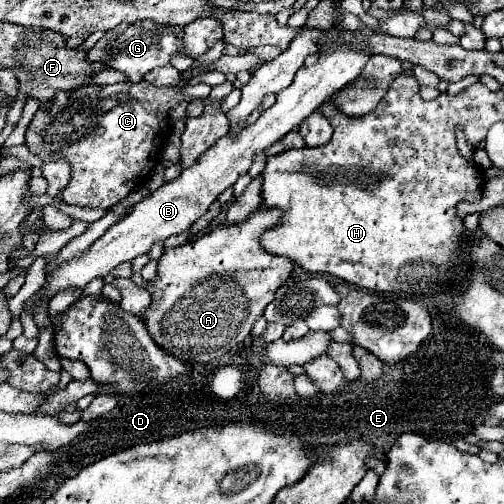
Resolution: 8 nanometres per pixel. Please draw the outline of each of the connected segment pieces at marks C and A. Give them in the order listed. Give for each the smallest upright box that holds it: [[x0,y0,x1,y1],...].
[[25,80,185,208],[143,206,295,362]]

